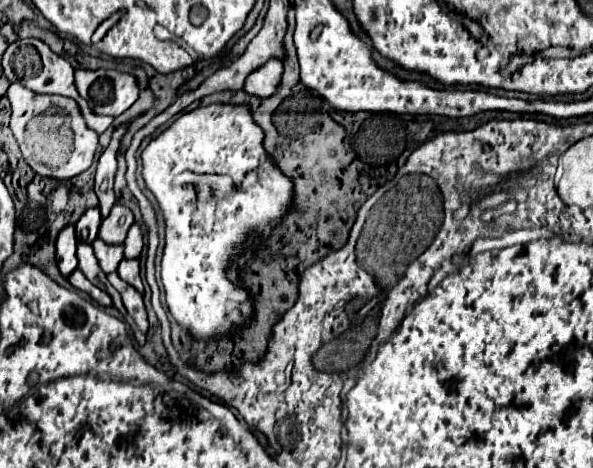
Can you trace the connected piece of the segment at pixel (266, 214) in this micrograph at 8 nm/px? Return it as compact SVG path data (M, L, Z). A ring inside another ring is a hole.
M210 104L206 108L192 110L188 114L180 114L174 124L164 130L160 136L156 136L148 148L142 154L144 162L144 180L146 186L156 196L162 214L166 218L166 248L162 258L162 282L166 290L166 302L170 308L170 314L178 320L182 328L186 328L196 338L208 340L208 338L228 338L234 332L234 324L248 322L252 318L252 298L246 294L244 286L234 286L226 278L228 266L238 258L238 254L244 250L246 232L266 232L268 226L284 216L292 202L292 180L280 174L278 168L274 168L268 152L262 146L264 132L258 124L254 124L252 114L246 106L230 106L230 104ZM180 172L200 172L200 174L226 174L234 182L234 190L226 198L212 198L208 202L198 202L196 190L188 186L174 186L174 176ZM248 172L256 172L258 180L254 180L250 186L244 186L244 176ZM236 300L236 308L228 312L228 302Z

